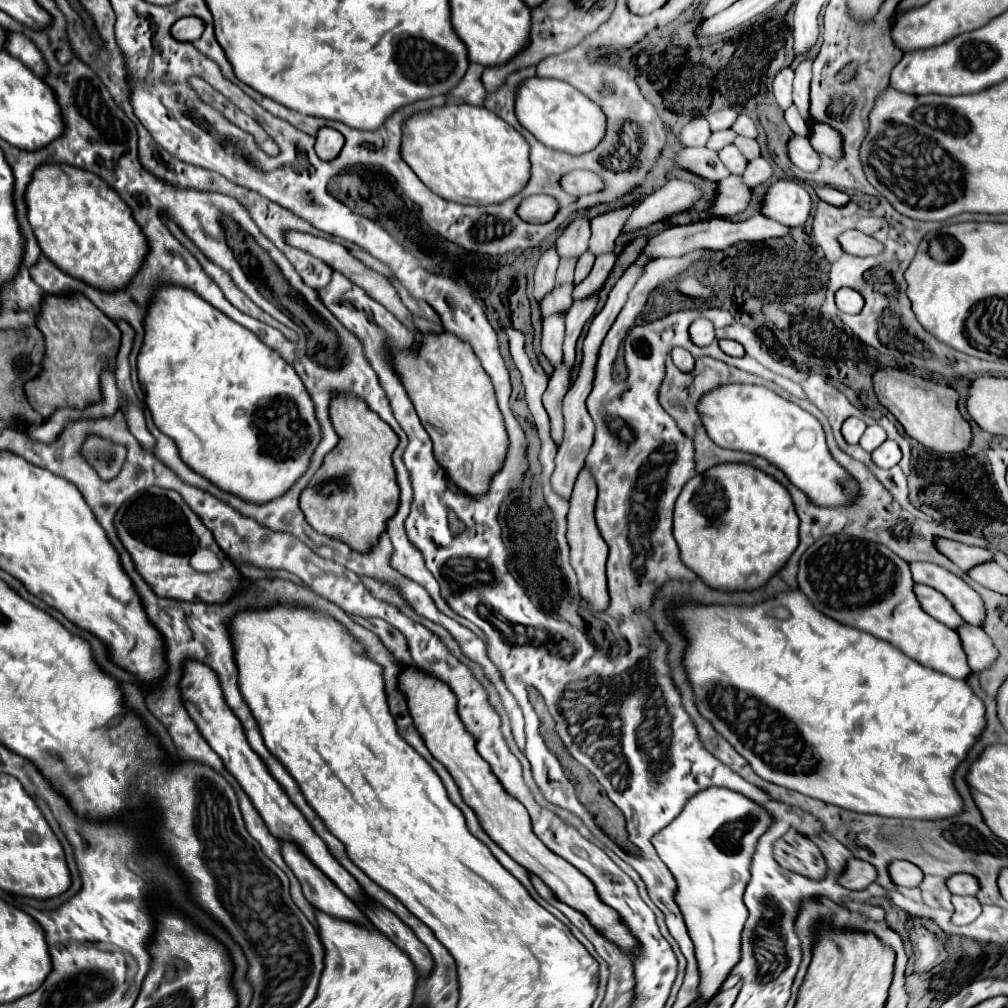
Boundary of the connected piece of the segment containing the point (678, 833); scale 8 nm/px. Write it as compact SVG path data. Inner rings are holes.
M708 787L704 791L698 791L694 797L690 797L682 813L652 837L652 845L658 857L666 863L666 867L672 871L672 875L678 881L676 903L684 915L688 933L696 945L696 959L702 975L702 981L700 981L702 1001L708 1001L718 993L720 985L732 971L734 963L738 963L740 959L740 933L748 917L748 909L744 907L744 901L742 901L742 891L750 879L750 859L752 859L754 847L758 839L768 831L772 821L774 819L770 811L754 803L746 795L726 787Z

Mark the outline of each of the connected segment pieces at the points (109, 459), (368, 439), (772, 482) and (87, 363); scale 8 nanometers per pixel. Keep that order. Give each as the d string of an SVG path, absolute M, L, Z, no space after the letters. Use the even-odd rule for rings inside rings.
M88 437L82 445L82 453L92 463L92 467L96 467L102 479L112 479L122 469L126 459L126 449L122 445L98 437Z
M352 395L334 397L330 417L336 433L340 435L340 443L326 455L324 465L300 495L300 507L306 515L306 521L318 533L328 535L330 539L338 539L358 553L368 553L378 543L380 533L386 531L388 521L396 515L400 505L400 487L396 483L396 471L392 465L392 453L398 447L398 435L388 423L384 423L376 413L372 413L364 401Z
M728 463L724 467L712 467L712 471L704 471L684 485L674 511L674 539L680 547L682 563L710 589L722 593L754 591L764 587L796 551L800 543L798 515L792 497L776 479L746 463Z
M46 295L42 303L42 311L38 315L38 329L44 333L46 341L46 359L44 359L44 369L42 373L28 381L24 385L28 403L32 405L34 411L42 413L44 419L50 419L56 409L62 407L72 407L72 409L84 409L96 401L102 401L102 371L116 371L116 355L120 349L120 329L118 325L108 319L92 301L88 301L84 295Z

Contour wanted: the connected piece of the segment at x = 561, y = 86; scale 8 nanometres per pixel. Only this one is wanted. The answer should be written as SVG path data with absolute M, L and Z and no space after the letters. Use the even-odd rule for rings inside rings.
M534 77L524 81L516 95L516 117L540 143L570 155L590 153L606 137L606 115L600 105L572 85L556 79Z

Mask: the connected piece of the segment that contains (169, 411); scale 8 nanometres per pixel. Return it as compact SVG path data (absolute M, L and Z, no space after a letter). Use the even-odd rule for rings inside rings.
M160 287L156 291L156 295L152 297L152 303L148 307L148 317L146 317L144 345L138 355L138 381L146 393L146 405L152 413L156 427L176 443L182 461L192 471L196 471L198 475L208 479L212 485L216 485L218 489L232 493L252 505L264 505L264 503L270 503L270 501L282 497L284 493L288 493L292 489L292 485L308 471L310 459L322 439L322 429L316 419L314 401L310 399L310 393L306 391L296 369L290 363L286 363L274 349L264 345L252 331L234 323L224 313L220 313L210 303L206 303L202 297L198 297L194 291L188 291L184 287Z

